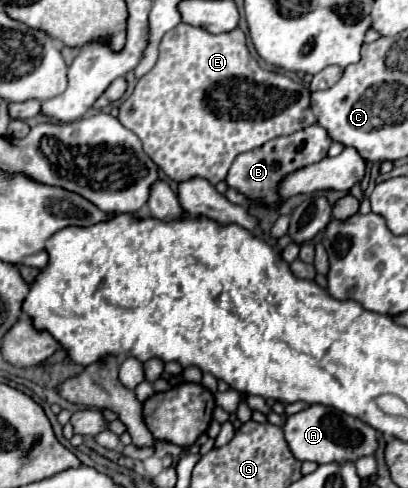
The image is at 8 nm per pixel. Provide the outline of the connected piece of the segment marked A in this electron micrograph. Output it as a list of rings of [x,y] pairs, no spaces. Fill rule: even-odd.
[[[313,404],[285,420],[283,426],[285,440],[289,444],[289,450],[293,456],[301,462],[317,462],[317,464],[329,464],[329,462],[355,462],[361,456],[371,456],[377,450],[377,430],[369,428],[365,422],[343,414],[335,408]]]

